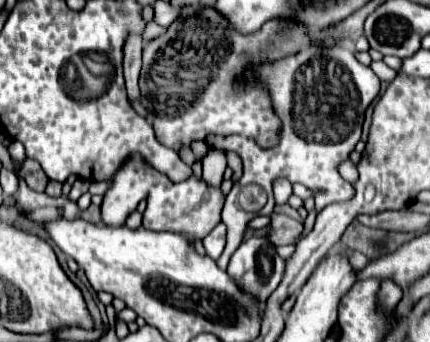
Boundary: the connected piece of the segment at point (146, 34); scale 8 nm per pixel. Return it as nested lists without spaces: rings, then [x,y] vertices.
[[[154,21],[148,22],[142,34],[143,43],[148,43],[149,41],[155,39],[164,32],[165,28],[162,28],[161,26],[157,25]]]

